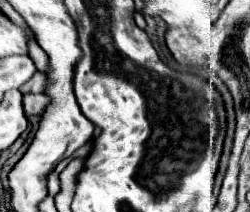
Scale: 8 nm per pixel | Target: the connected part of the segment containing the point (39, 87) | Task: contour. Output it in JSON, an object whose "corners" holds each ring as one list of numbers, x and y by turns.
{"corners":[[36,70,34,76,32,76,28,82,24,82,24,84,20,86,20,92,22,92,22,94,28,94,28,92,42,92,44,86,46,86,46,74,42,74,42,72]]}

